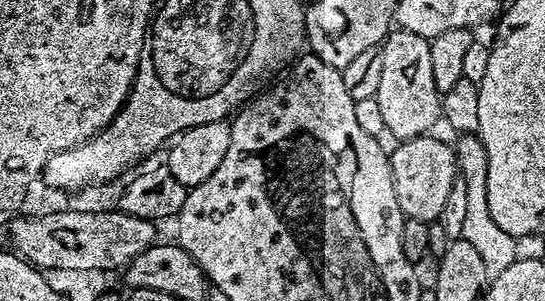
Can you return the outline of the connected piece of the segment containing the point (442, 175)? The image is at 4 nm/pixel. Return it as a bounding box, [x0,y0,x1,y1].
[390,136,457,223]

